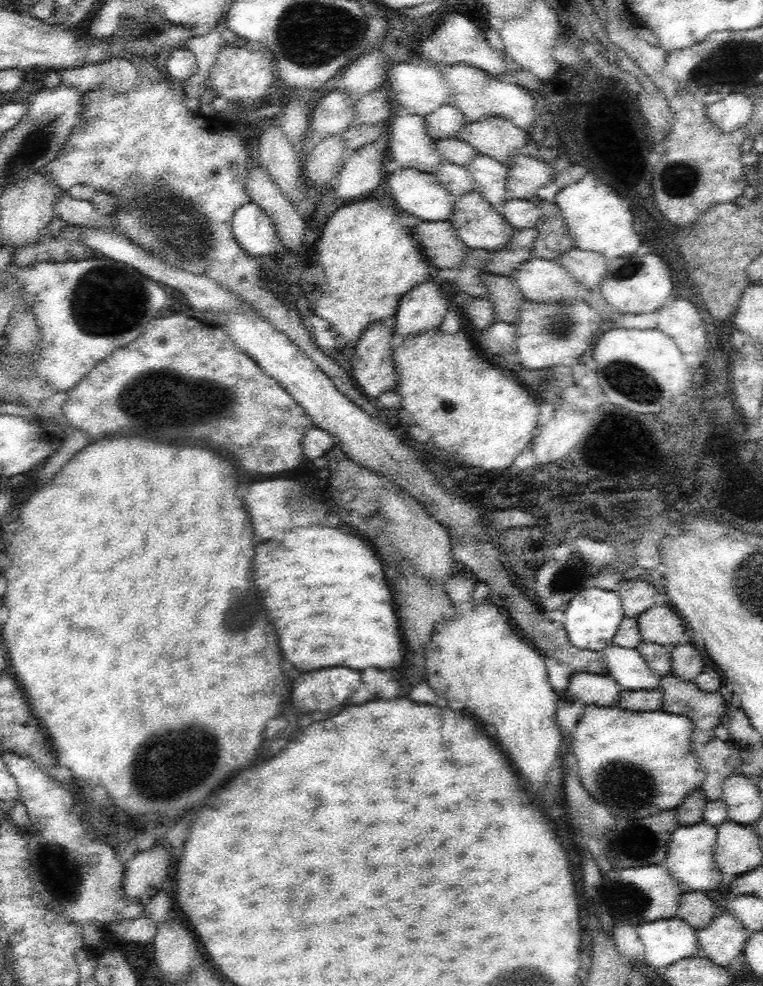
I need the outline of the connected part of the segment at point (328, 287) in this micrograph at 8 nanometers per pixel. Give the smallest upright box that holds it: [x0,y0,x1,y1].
[312,200,436,348]

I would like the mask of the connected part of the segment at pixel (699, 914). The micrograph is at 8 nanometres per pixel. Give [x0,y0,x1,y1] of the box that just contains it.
[676,892,716,930]

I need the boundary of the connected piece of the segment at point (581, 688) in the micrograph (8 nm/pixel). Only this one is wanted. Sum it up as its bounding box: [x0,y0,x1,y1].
[566,672,622,708]

